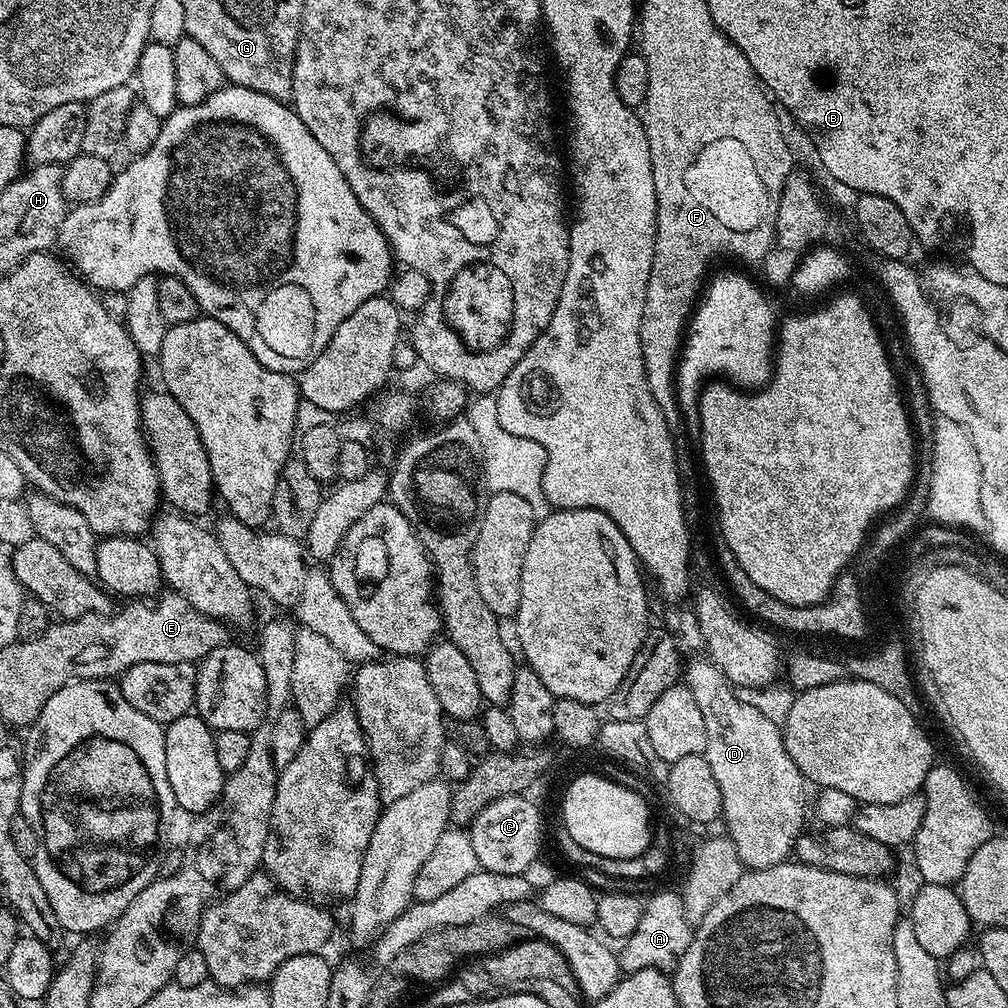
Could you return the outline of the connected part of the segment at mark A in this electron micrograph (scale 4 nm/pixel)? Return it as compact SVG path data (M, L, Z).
M675 891L656 892L652 897L647 897L644 900L644 913L642 919L638 921L638 927L634 934L630 934L627 940L623 941L621 948L624 949L619 949L621 973L627 974L647 968L675 969L682 954L686 954L690 946L693 931L694 926L686 918L684 904Z

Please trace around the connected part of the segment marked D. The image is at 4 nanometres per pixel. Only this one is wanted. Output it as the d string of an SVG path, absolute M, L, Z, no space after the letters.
M711 659L687 661L682 672L683 683L694 694L698 710L706 722L706 750L702 755L710 762L710 770L722 790L722 824L725 824L728 839L734 842L738 858L745 869L769 868L785 863L793 855L796 839L804 828L804 776L794 766L794 758L784 745L784 734L779 723L776 724L764 712L759 712L752 704L743 700L741 693L726 678L726 674Z

